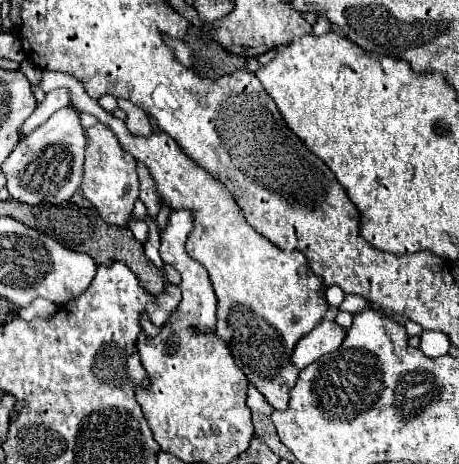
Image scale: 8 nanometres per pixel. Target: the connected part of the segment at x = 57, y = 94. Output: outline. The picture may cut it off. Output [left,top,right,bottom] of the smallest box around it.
[19,88,71,138]

